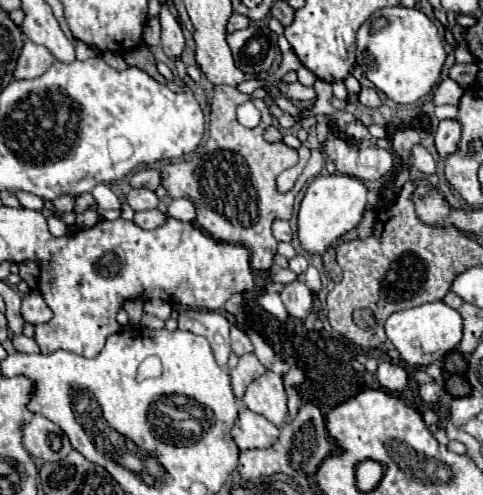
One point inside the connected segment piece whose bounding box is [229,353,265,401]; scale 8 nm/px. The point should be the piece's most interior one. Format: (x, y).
(248, 368)

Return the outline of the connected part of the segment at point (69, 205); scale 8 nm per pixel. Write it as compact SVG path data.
M61 195L61 197L57 197L57 199L53 201L53 205L55 205L55 209L61 211L61 213L73 211L73 209L75 209L75 197L71 197L71 195Z

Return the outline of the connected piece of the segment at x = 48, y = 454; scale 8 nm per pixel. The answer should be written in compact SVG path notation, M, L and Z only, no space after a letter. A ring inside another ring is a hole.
M33 415L31 423L23 427L23 447L43 461L61 461L71 453L67 435L43 415Z

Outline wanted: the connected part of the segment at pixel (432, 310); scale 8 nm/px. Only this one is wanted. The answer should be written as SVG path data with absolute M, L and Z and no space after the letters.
M443 301L435 303L423 303L419 307L403 309L393 313L385 323L387 339L395 345L401 359L409 365L421 365L427 367L429 363L441 359L445 353L453 351L463 335L463 317L457 309L445 305Z

